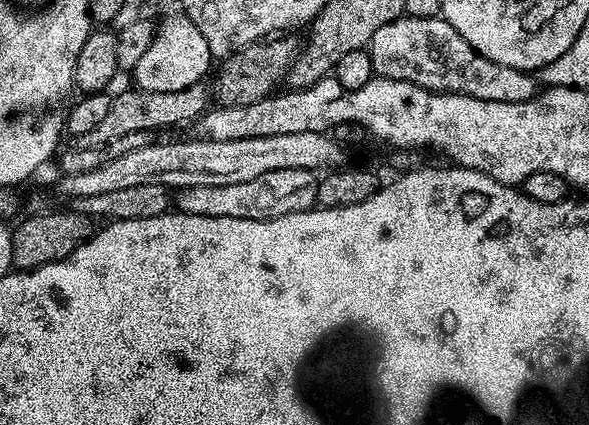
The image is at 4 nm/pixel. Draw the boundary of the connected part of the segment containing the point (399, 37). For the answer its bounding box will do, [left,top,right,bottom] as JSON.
[367,17,539,102]

